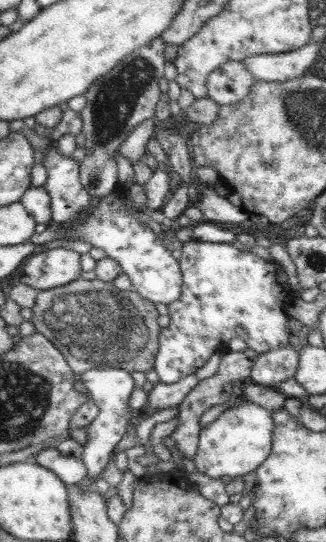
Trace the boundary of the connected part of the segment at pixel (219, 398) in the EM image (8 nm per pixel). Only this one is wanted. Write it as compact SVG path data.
M224 350L220 357L219 368L217 372L212 377L207 377L205 379L199 380L199 383L183 398L183 401L177 406L179 409L179 414L177 415L177 421L179 424L171 436L175 441L175 445L183 453L183 457L194 460L195 454L198 450L199 435L201 433L201 426L199 425L199 419L201 415L205 413L211 407L215 405L223 405L223 403L228 403L233 395L233 385L236 382L247 382L250 377L250 373L254 363L256 361L256 356L247 350L241 351L228 351Z

